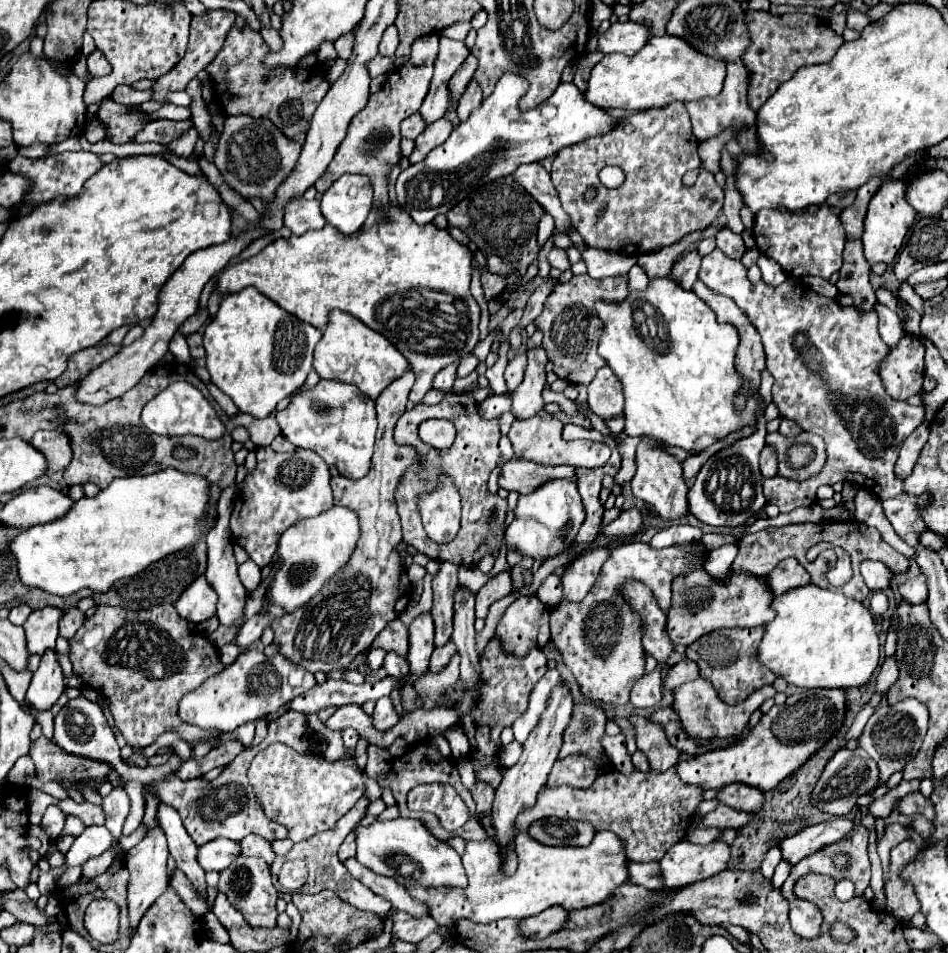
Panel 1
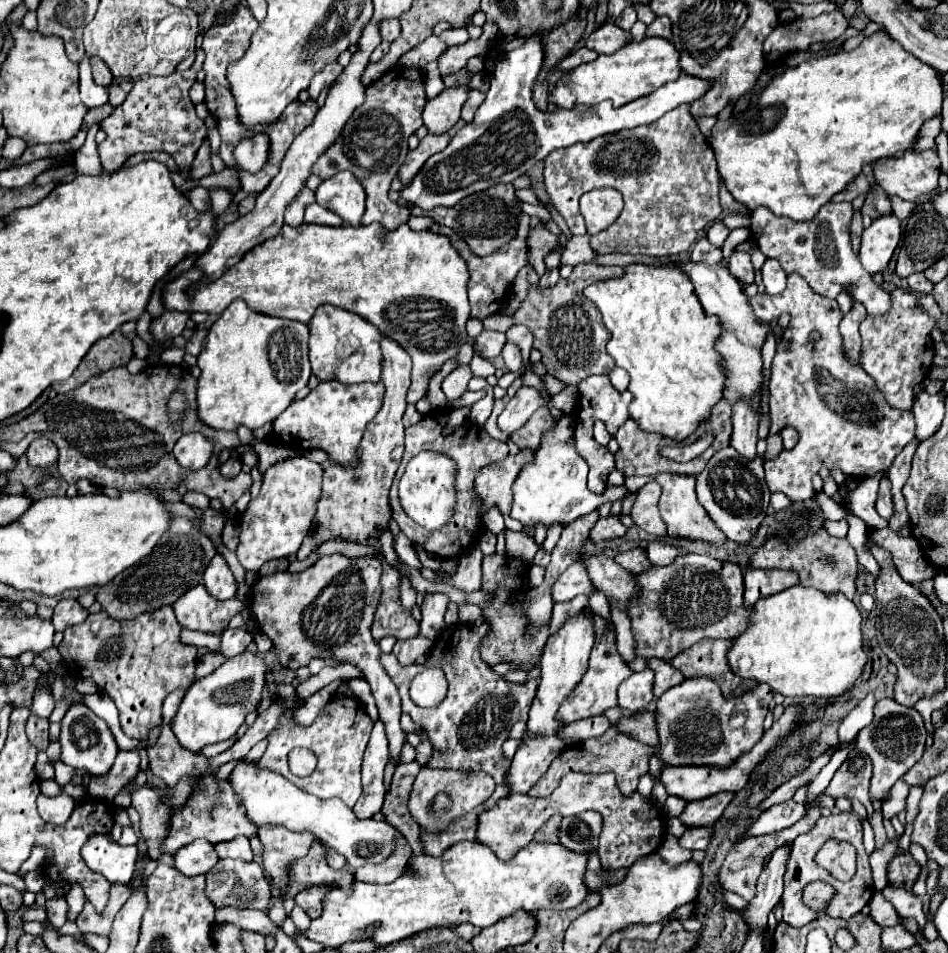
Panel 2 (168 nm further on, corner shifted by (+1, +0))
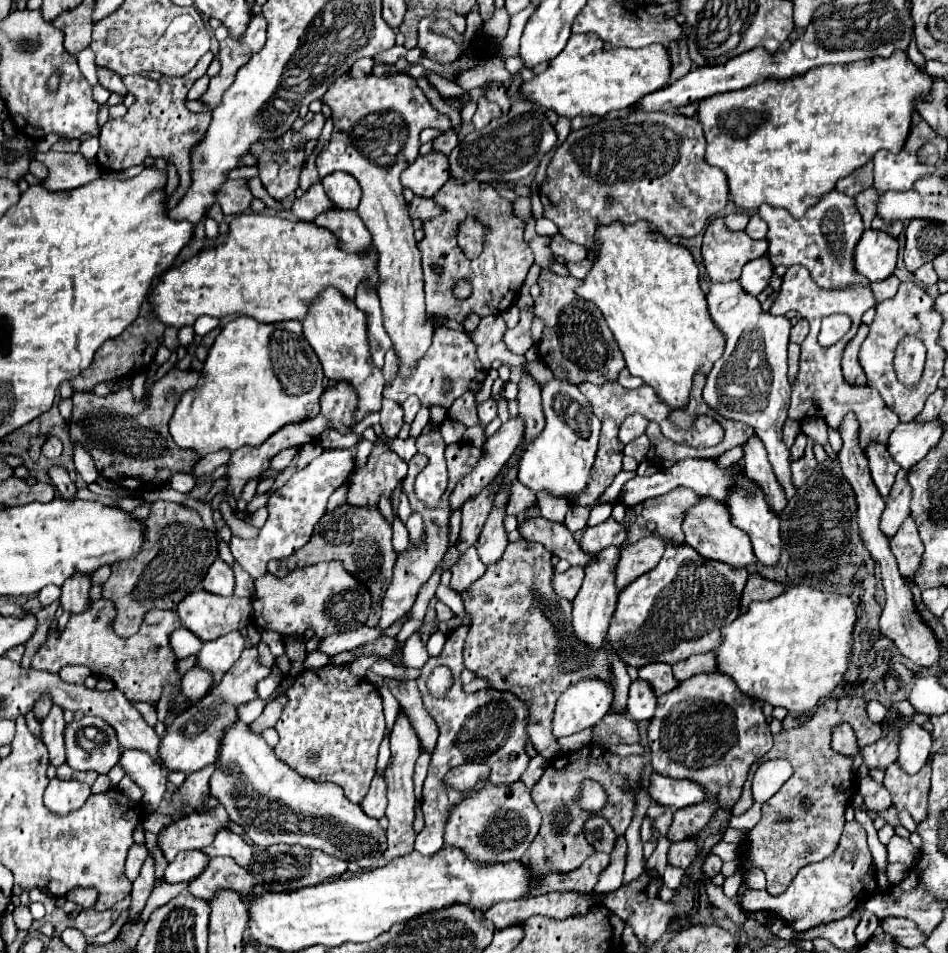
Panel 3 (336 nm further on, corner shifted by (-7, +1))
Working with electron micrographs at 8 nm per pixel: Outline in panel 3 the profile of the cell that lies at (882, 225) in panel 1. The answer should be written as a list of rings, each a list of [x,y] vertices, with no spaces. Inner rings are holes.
[[[864,230],[854,248],[854,268],[870,282],[892,276],[896,268],[898,242],[880,230]]]

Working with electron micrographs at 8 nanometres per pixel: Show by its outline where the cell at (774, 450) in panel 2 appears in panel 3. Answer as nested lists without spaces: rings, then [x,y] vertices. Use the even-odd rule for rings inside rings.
[[[786,420],[786,424],[784,424],[784,444],[790,448],[792,444],[794,444],[794,440],[796,440],[796,436],[800,434],[802,430],[800,430],[800,422],[798,420]]]

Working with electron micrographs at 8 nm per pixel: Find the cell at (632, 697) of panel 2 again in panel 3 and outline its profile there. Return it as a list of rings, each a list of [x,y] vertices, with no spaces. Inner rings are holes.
[[[634,680],[630,686],[630,696],[628,696],[628,716],[638,722],[638,720],[650,720],[656,710],[656,696],[650,692],[648,684],[642,684],[640,680]]]

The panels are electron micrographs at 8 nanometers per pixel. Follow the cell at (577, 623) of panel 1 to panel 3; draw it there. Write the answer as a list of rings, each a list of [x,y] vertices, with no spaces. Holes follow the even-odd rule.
[[[580,680],[556,702],[552,734],[564,738],[594,726],[610,710],[612,688],[602,680]]]

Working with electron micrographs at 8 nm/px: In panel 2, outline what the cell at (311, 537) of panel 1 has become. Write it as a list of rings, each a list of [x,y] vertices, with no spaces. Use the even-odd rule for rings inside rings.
[[[226,629],[222,635],[222,649],[220,653],[226,657],[240,655],[252,643],[252,633],[246,629]]]

